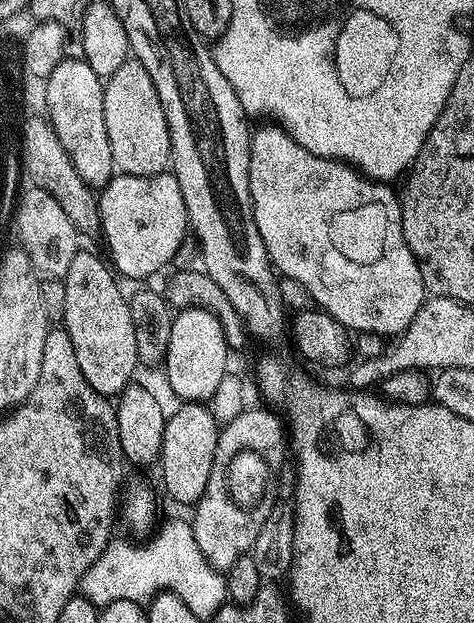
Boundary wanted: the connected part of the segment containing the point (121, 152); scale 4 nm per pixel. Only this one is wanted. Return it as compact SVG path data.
M131 56L126 59L110 78L105 79L102 95L104 96L104 128L108 128L108 144L112 148L114 169L119 174L132 176L152 176L165 174L170 166L170 133L164 108L160 104L160 96L156 96L156 84L152 84L152 76Z

